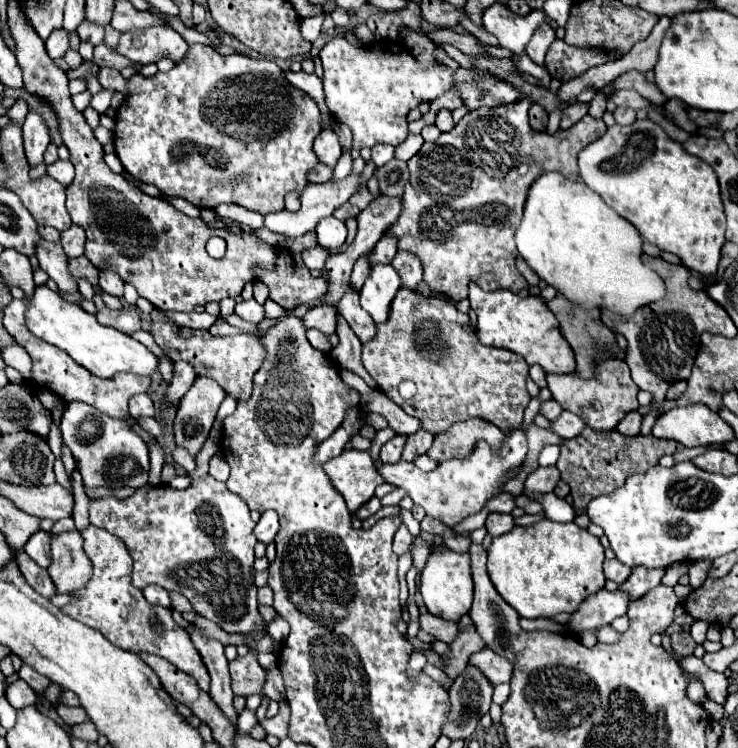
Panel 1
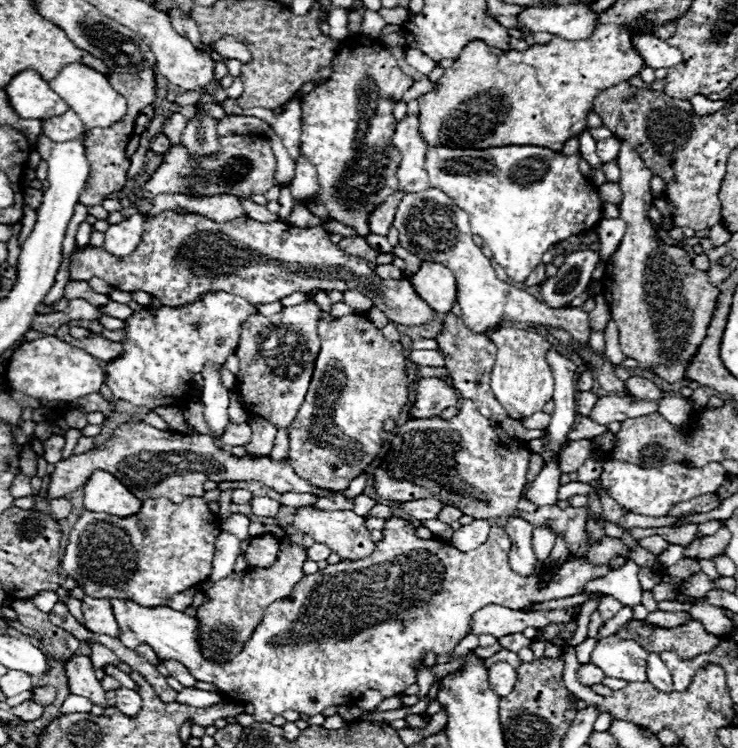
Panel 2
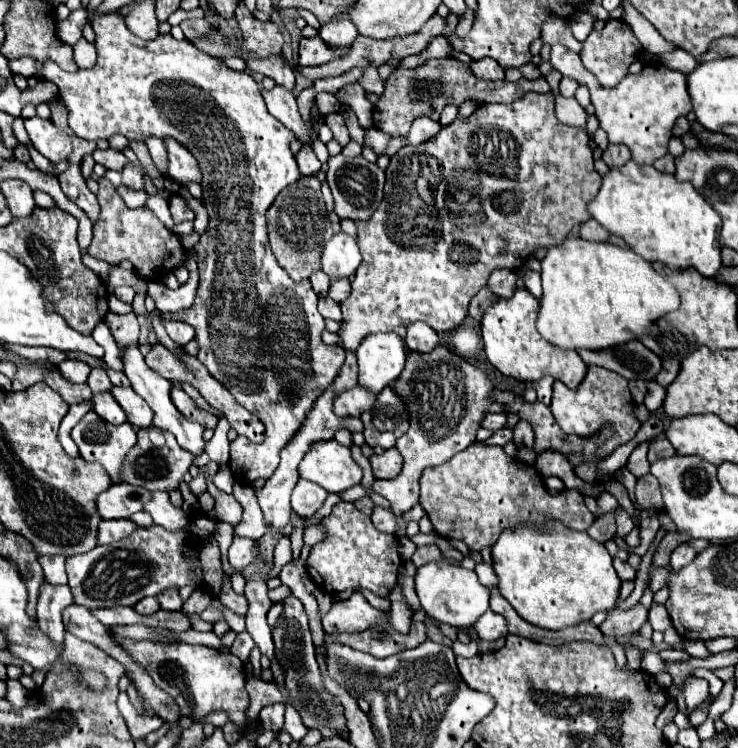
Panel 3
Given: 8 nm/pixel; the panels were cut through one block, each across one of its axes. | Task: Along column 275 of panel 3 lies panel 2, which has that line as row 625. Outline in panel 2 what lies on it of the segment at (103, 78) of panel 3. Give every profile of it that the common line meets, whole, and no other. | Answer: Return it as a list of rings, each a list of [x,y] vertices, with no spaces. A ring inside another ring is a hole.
[[[388,518],[382,530],[384,538],[376,542],[370,558],[358,562],[338,562],[294,584],[292,592],[276,600],[264,610],[264,618],[254,628],[252,636],[238,656],[228,662],[214,662],[206,658],[198,646],[198,618],[172,608],[144,608],[130,600],[110,600],[116,624],[120,628],[118,640],[136,650],[142,642],[148,644],[160,660],[182,662],[194,678],[216,684],[222,692],[232,694],[232,700],[254,704],[256,722],[272,722],[274,716],[284,710],[304,712],[308,716],[318,714],[326,706],[340,706],[354,702],[362,692],[376,688],[384,698],[404,692],[416,684],[416,664],[424,660],[428,652],[434,656],[450,656],[460,640],[468,634],[472,614],[488,604],[500,604],[504,608],[522,610],[530,602],[548,602],[556,598],[574,596],[588,580],[602,578],[610,572],[608,566],[590,566],[586,560],[570,556],[554,576],[552,584],[544,590],[538,588],[544,564],[538,562],[538,574],[534,578],[522,578],[510,570],[508,550],[510,538],[504,528],[490,528],[488,540],[470,552],[454,548],[442,540],[420,540],[416,528],[402,518]]]

